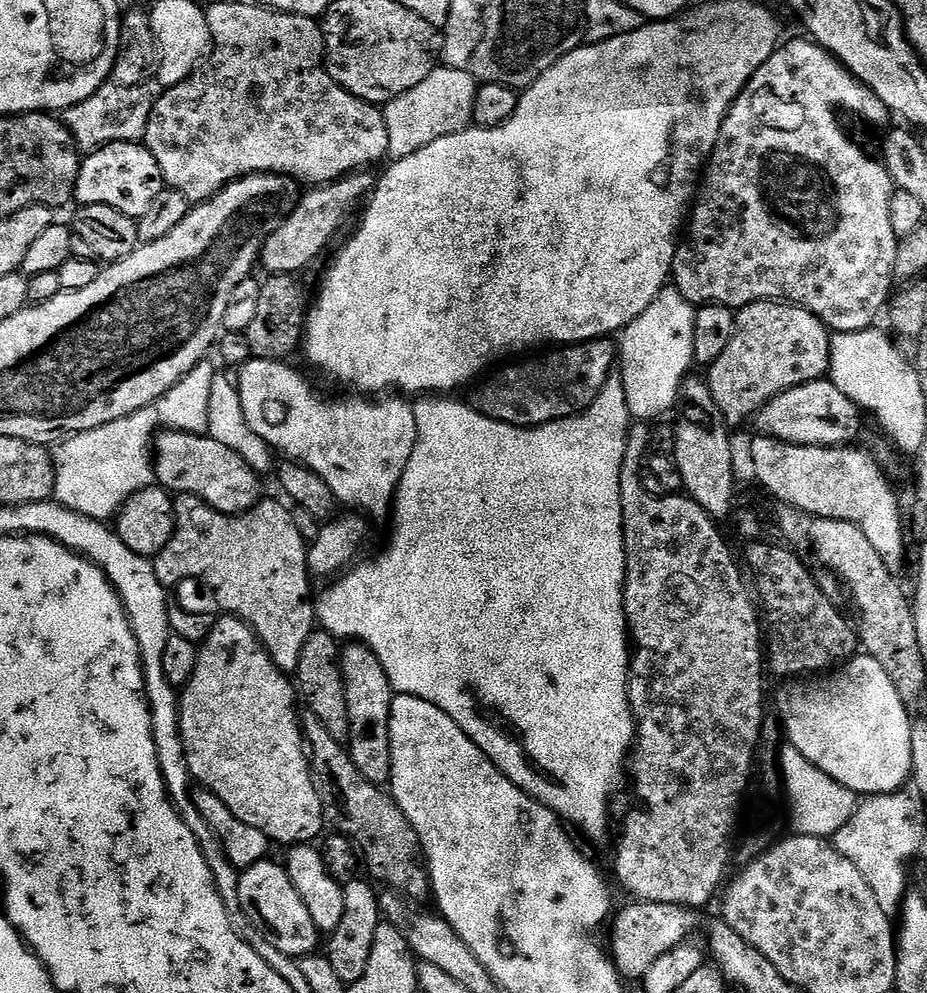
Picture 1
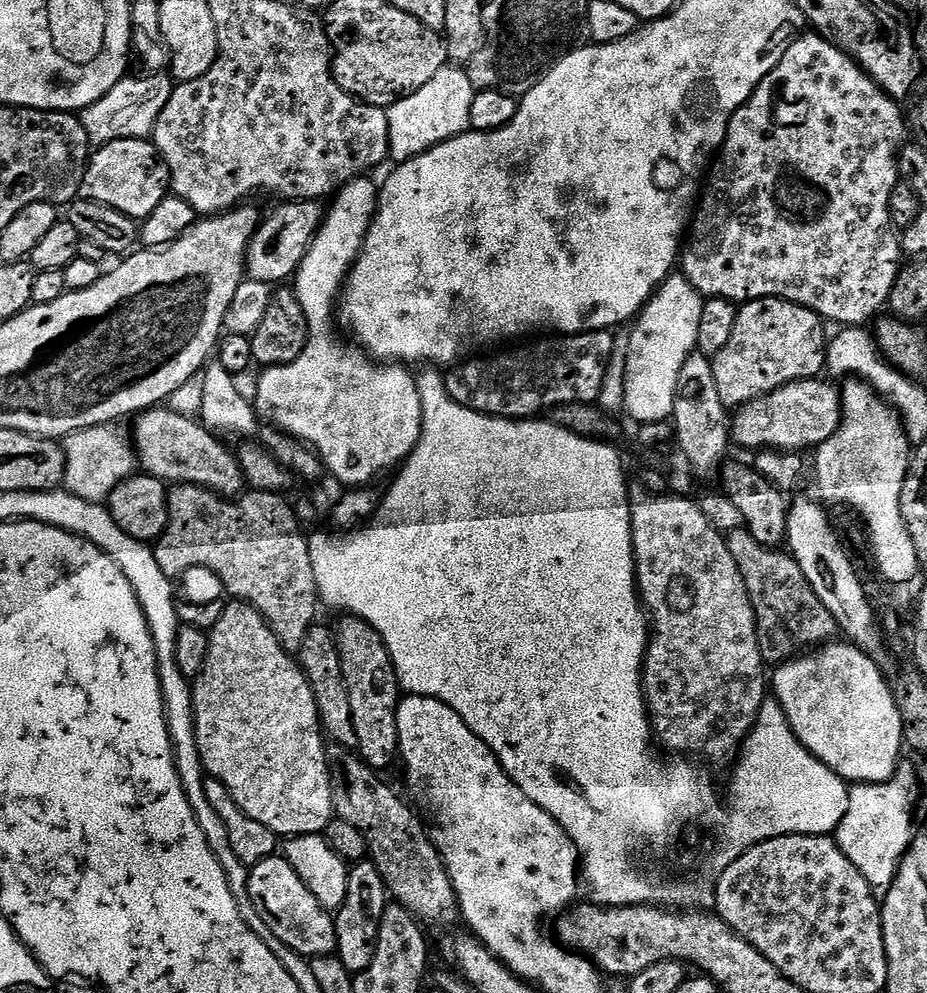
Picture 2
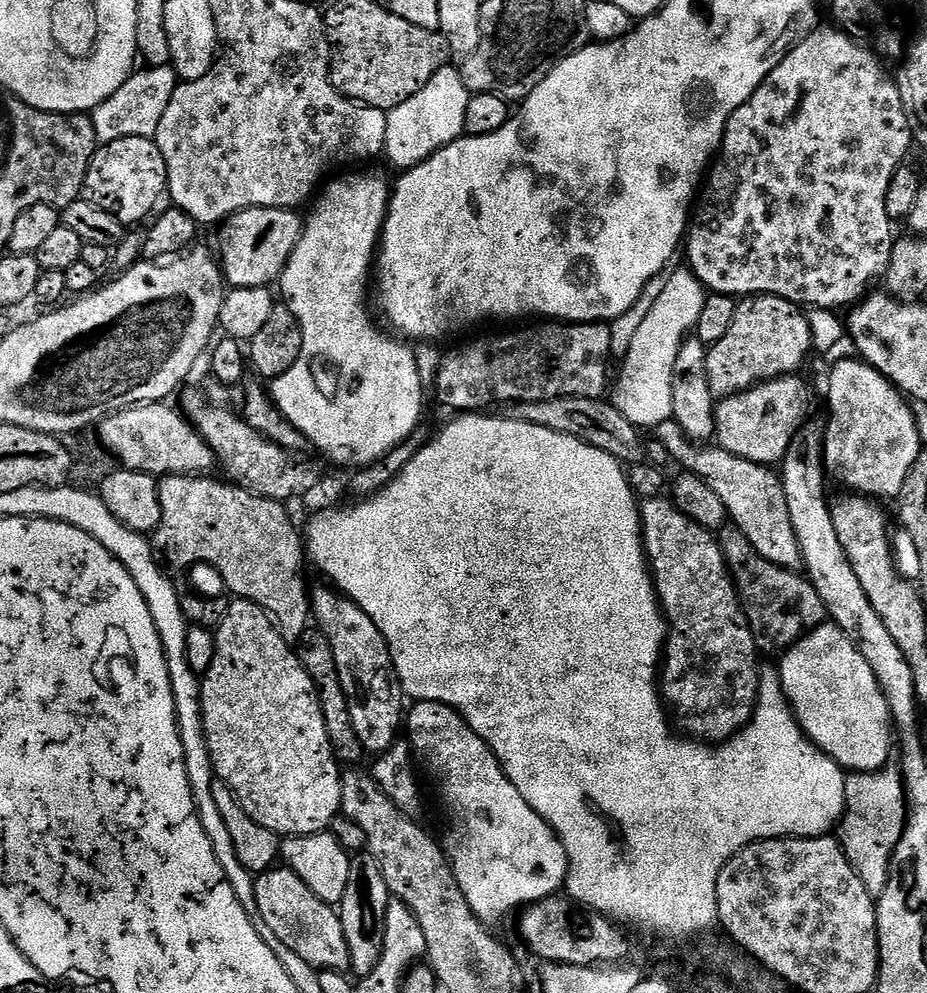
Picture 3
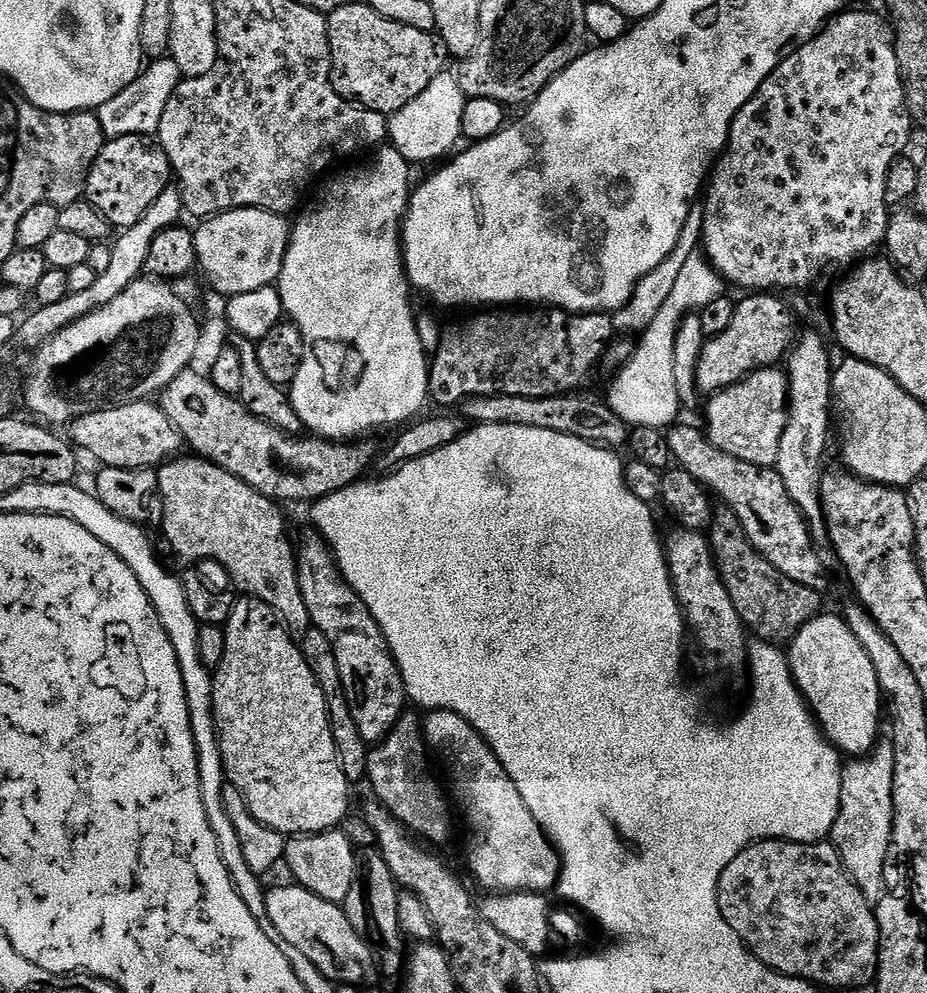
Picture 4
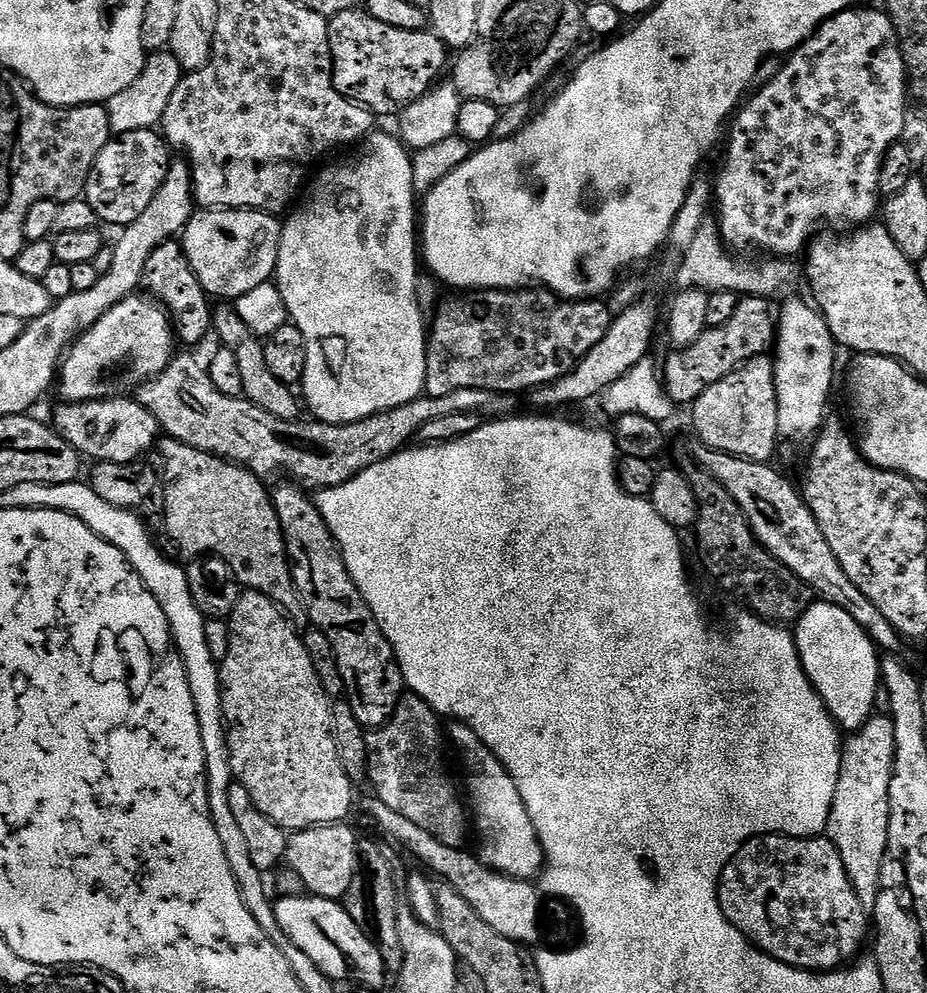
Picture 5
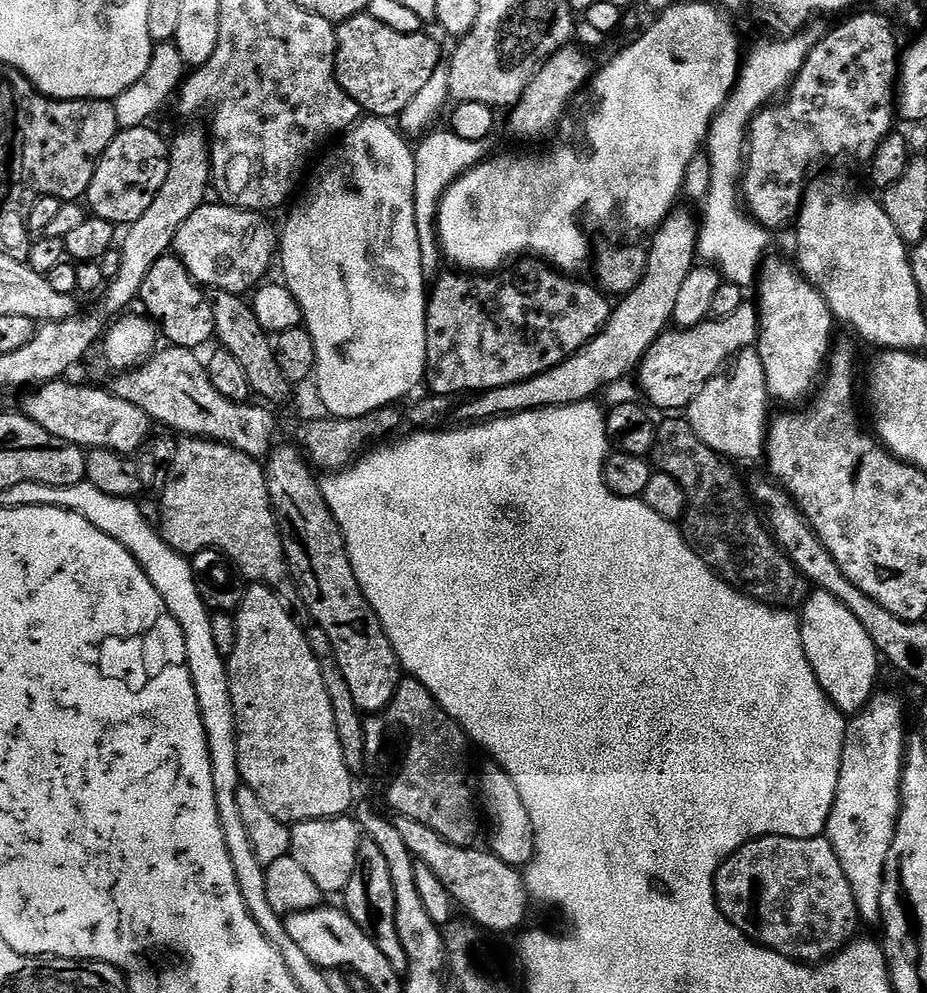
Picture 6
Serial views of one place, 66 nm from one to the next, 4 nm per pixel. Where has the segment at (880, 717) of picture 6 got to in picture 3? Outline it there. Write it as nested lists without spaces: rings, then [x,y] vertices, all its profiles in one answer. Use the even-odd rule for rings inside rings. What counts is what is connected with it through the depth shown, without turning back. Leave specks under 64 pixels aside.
[[[889,762],[876,772],[854,772],[845,779],[844,815],[840,817],[838,825],[840,848],[846,854],[850,866],[854,866],[858,878],[862,878],[862,886],[870,890],[873,898],[878,898],[882,894],[888,881],[892,855],[904,833],[905,815],[904,778],[900,775],[899,767],[895,763]]]

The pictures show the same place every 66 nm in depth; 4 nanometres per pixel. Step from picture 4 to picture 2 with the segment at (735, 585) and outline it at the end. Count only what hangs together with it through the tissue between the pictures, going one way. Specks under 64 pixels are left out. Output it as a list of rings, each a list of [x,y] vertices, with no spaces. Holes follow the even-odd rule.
[[[743,526],[727,533],[726,539],[730,558],[734,558],[734,566],[738,566],[742,582],[746,582],[746,594],[756,615],[758,646],[765,665],[782,665],[837,635],[838,629],[834,618],[830,618],[830,610],[822,606],[810,582],[806,582],[802,566],[798,566],[793,556],[775,556],[771,547],[758,543]]]

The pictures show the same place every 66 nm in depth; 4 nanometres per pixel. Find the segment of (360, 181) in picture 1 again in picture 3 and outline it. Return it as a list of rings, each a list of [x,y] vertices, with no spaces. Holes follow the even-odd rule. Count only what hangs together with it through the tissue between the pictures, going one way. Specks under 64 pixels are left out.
[[[248,208],[223,221],[218,259],[224,279],[232,288],[263,288],[280,279],[288,259],[298,246],[304,220],[299,211],[290,208]]]

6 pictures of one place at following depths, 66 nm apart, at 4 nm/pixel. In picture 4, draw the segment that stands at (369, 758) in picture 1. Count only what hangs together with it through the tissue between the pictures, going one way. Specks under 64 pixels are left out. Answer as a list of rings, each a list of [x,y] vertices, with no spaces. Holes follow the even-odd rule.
[[[311,535],[295,549],[300,593],[306,602],[311,627],[322,630],[322,634],[330,638],[330,646],[334,646],[334,658],[338,658],[338,674],[342,674],[350,718],[354,718],[354,726],[358,726],[358,734],[362,734],[364,741],[375,746],[387,738],[406,711],[402,674],[374,614],[370,614],[366,602],[362,602],[344,580],[331,548],[319,535]]]

